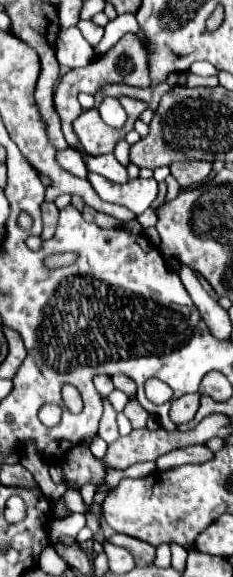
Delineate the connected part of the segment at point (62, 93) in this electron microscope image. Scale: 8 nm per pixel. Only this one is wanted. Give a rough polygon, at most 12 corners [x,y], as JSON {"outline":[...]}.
{"outline":[[124,34],[104,56],[60,78],[54,108],[64,138],[82,150],[72,120],[78,94],[108,84],[148,88],[148,54]]}

